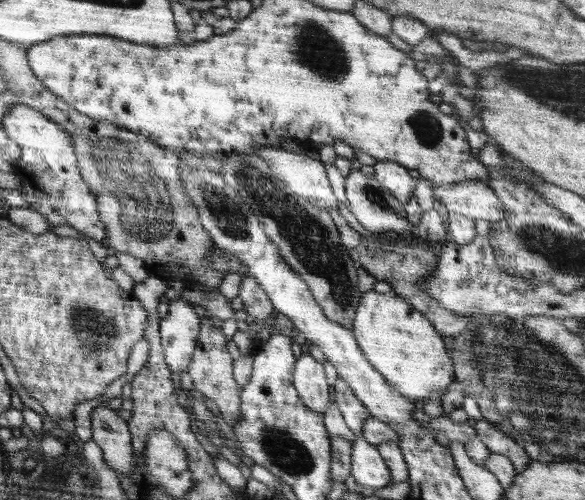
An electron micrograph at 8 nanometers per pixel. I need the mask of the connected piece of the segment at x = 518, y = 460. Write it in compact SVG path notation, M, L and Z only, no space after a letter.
M484 418L477 420L474 429L482 443L485 443L485 446L492 453L499 453L508 457L516 471L521 472L530 465L532 459L530 459L525 448L522 448L515 439L506 435L505 432L500 431L500 428L494 427L489 420Z

